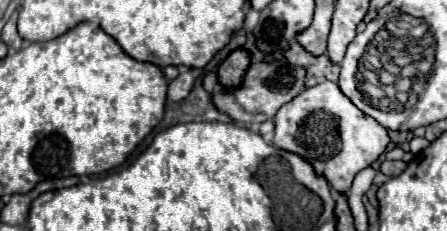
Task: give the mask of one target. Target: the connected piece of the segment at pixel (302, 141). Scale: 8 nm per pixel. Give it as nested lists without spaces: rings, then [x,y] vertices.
[[[320,82],[306,88],[278,110],[274,124],[274,144],[304,156],[314,166],[316,174],[324,176],[338,192],[348,192],[354,176],[374,164],[390,142],[388,130],[358,110],[334,82]]]

